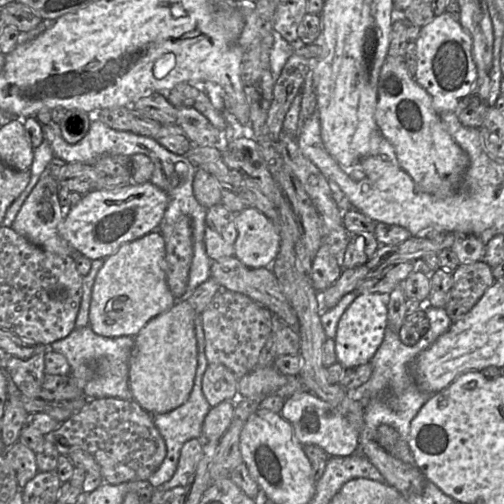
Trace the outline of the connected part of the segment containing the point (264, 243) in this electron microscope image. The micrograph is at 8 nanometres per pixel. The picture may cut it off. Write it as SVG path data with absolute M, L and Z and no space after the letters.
M254 207L234 213L238 233L234 256L250 268L271 265L280 249L280 229Z

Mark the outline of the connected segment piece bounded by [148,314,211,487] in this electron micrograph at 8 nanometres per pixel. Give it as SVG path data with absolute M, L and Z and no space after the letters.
M200 314L195 315L195 335L198 348L198 365L194 385L188 400L172 411L166 413L152 414L154 423L160 431L161 435L163 436L167 447L167 454L165 456L165 459L163 460L160 467L149 477L148 480L155 487L162 485L163 483L169 481L172 478L177 469L183 445L188 440L192 438L199 438L202 435L205 417L211 409L211 405L209 404L202 390L203 375L207 368L208 361L205 354L204 331Z

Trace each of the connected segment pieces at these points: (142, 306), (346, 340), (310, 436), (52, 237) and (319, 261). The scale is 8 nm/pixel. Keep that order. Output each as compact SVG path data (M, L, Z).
M156 228L106 258L94 281L89 309L89 326L96 334L136 336L151 319L174 305L177 299L167 283L165 255L164 238Z
M360 294L341 316L335 336L337 362L352 368L370 362L383 341L388 325L388 294Z
M303 390L287 398L281 415L292 424L296 437L302 445L318 445L329 456L350 456L359 445L359 432L343 414L309 390Z
M46 167L38 183L19 210L11 227L31 243L48 252L60 256L70 256L72 247L59 234L59 225L65 217L59 204L59 188L58 182Z
M323 243L312 259L310 278L313 288L317 292L323 292L340 277L342 269L330 247Z

